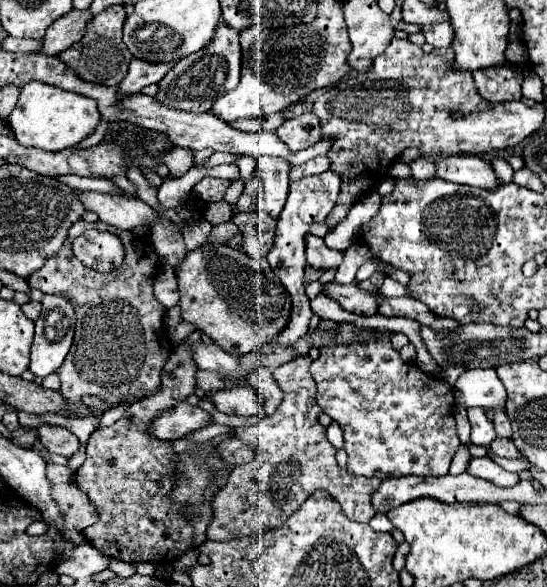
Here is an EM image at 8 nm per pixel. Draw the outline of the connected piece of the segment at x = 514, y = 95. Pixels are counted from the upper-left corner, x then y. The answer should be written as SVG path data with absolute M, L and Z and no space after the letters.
M492 66L492 70L476 70L474 84L480 98L488 104L504 104L522 100L524 76L508 66Z

